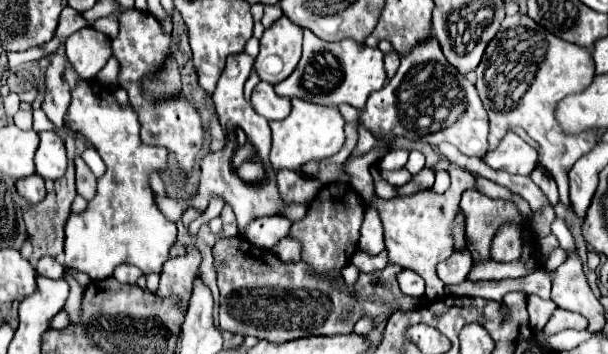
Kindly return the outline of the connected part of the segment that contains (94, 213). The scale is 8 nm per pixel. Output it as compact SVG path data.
M81 80L75 86L67 120L73 126L73 130L81 132L95 146L95 150L107 164L107 172L99 178L97 194L87 204L87 208L81 214L71 212L65 222L65 266L85 272L91 280L111 278L113 270L121 264L133 264L141 268L143 274L161 272L161 266L169 258L169 250L175 244L177 228L157 210L153 202L153 190L149 188L149 174L163 170L163 164L167 164L167 148L143 144L139 138L139 120L131 106L121 108L115 102L113 94L93 80Z

